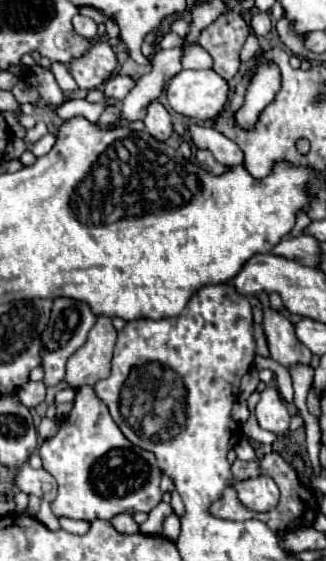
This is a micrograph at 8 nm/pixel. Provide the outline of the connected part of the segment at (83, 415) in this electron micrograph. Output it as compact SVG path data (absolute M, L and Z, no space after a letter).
M81 386L75 396L75 406L61 422L59 432L41 444L39 456L43 468L55 476L59 484L57 498L51 510L59 518L71 520L111 520L117 514L149 512L161 502L161 470L155 466L155 456L123 438L123 432L113 422L107 406L91 386Z

